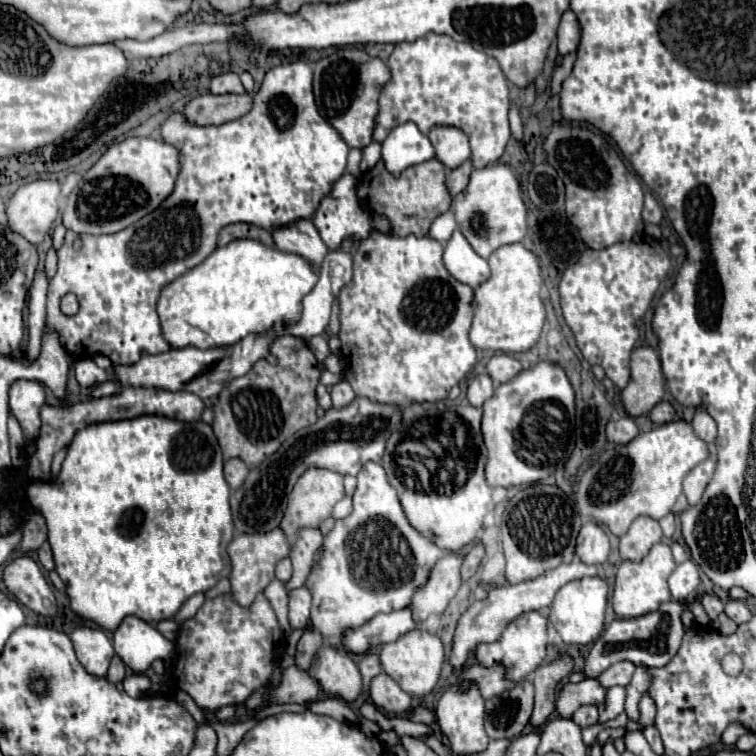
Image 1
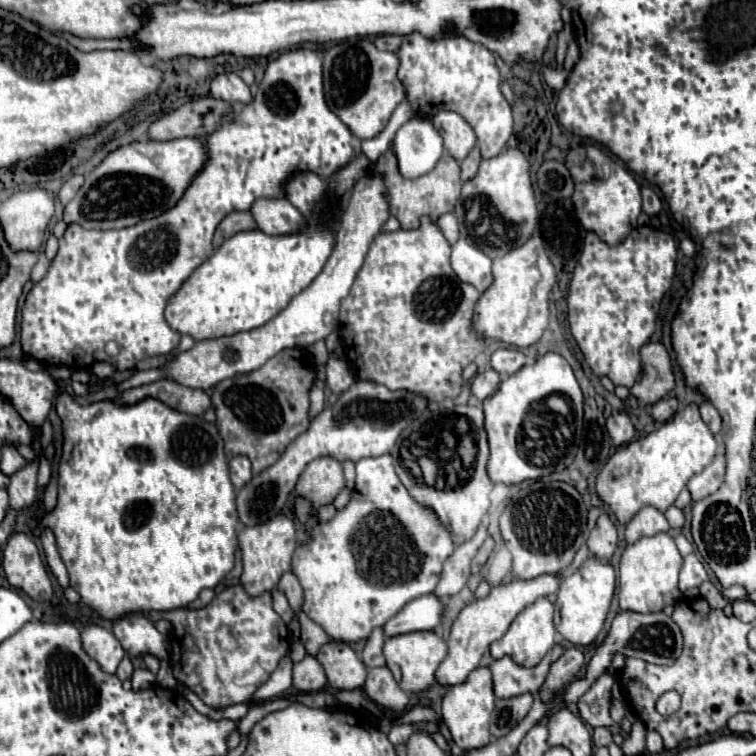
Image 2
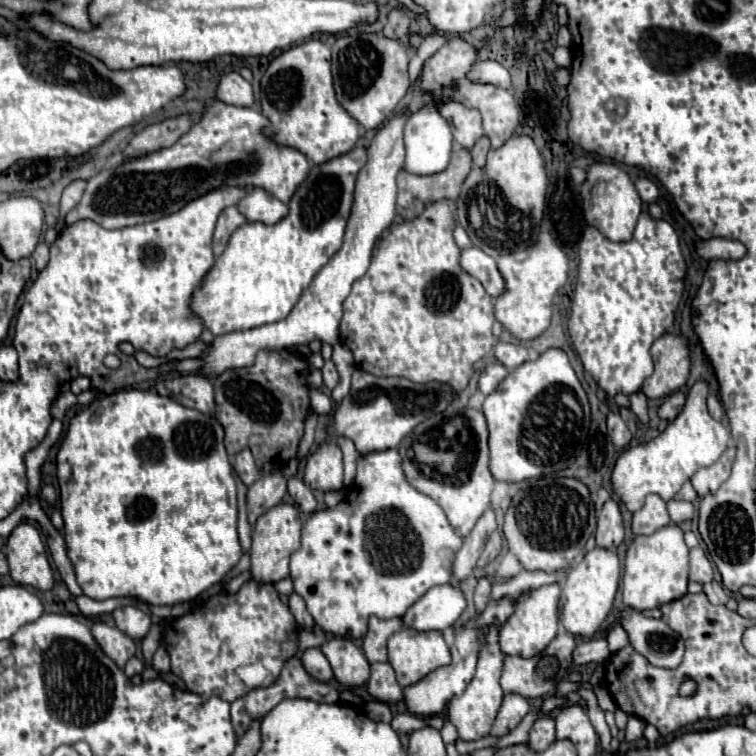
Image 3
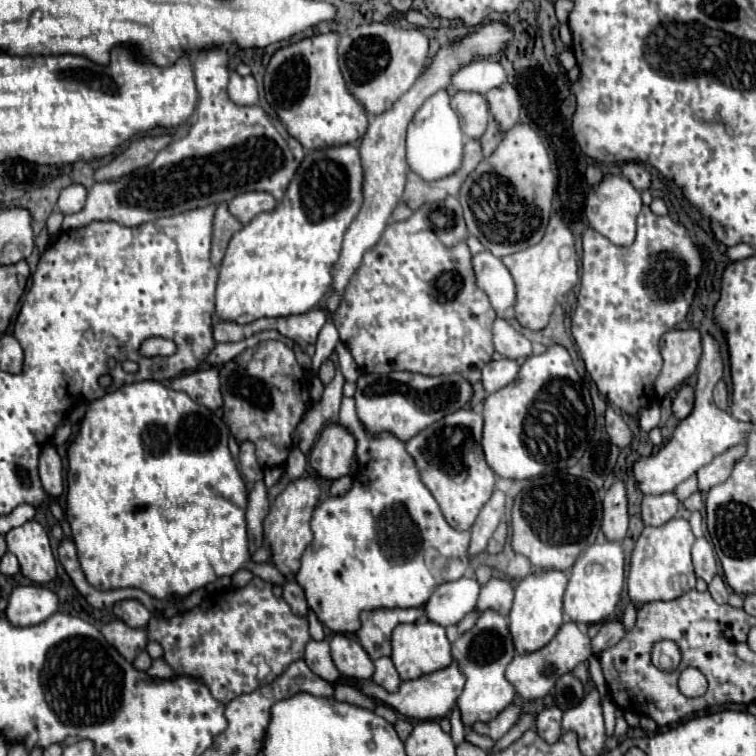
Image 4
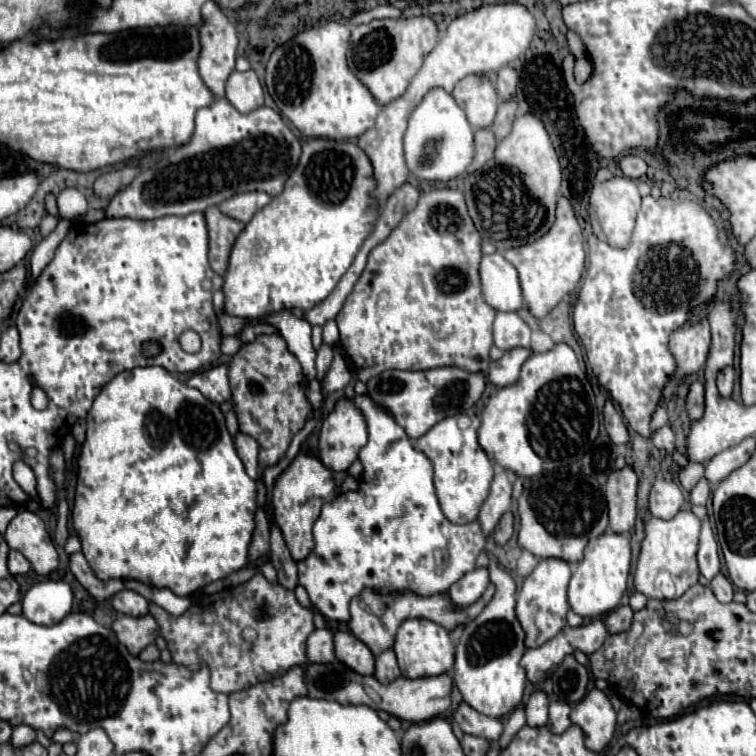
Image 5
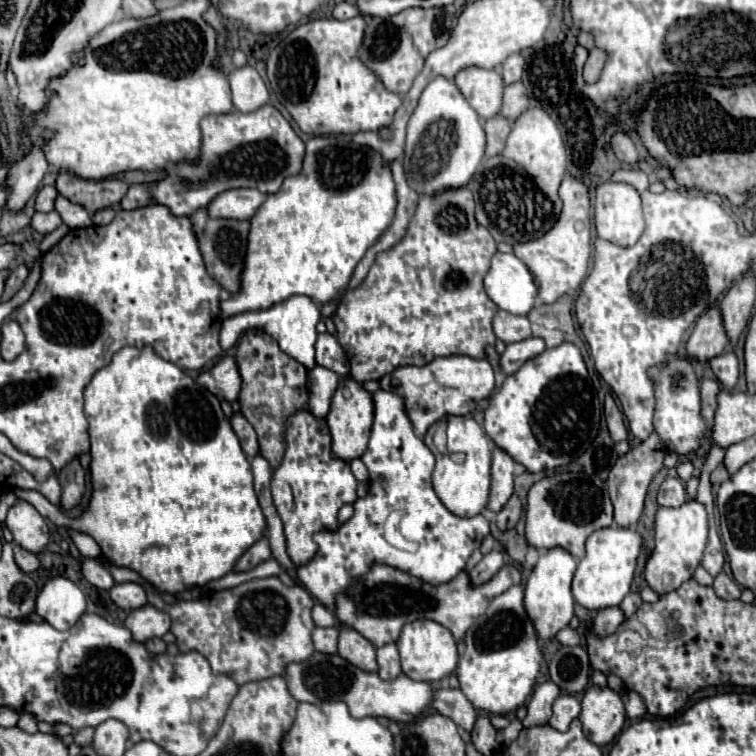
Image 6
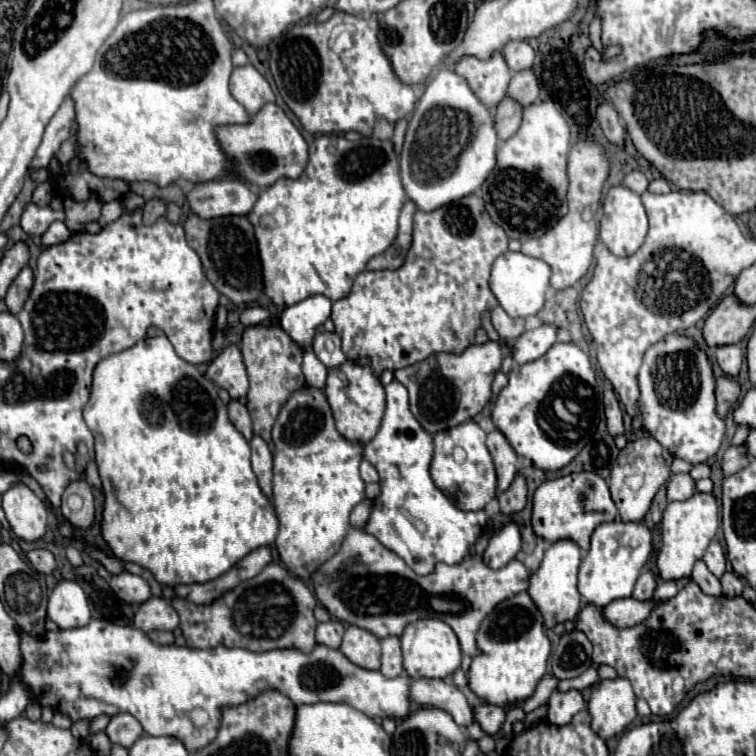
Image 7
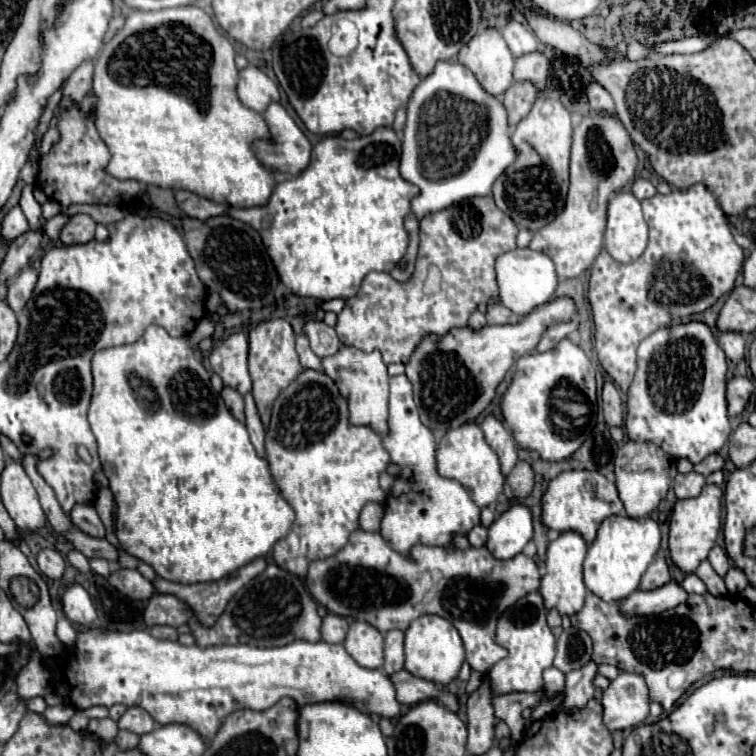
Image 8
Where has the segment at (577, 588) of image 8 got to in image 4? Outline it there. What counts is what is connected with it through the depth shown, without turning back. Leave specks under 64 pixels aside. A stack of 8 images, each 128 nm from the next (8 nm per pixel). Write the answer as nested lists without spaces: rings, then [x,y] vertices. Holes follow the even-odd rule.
[[[558,570],[538,572],[522,578],[514,590],[514,604],[508,616],[508,630],[518,654],[528,654],[544,648],[562,626],[562,596],[566,590],[566,576]]]

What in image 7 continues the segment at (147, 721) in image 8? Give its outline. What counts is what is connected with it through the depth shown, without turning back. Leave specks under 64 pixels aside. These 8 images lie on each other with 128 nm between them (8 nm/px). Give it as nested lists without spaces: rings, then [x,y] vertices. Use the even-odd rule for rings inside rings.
[[[120,714],[120,716],[112,716],[110,724],[106,726],[106,736],[110,738],[112,744],[130,748],[140,736],[142,736],[142,728],[140,722],[134,716],[128,714]]]

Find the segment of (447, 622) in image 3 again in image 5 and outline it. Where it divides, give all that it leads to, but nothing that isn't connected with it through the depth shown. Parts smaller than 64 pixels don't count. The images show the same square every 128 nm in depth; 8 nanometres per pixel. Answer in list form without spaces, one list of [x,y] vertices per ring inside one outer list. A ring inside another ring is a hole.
[[[476,568],[468,574],[464,574],[456,584],[452,584],[448,588],[448,598],[454,604],[454,608],[468,608],[472,606],[484,592],[484,588],[488,586],[490,578],[488,578],[488,570],[486,568]]]

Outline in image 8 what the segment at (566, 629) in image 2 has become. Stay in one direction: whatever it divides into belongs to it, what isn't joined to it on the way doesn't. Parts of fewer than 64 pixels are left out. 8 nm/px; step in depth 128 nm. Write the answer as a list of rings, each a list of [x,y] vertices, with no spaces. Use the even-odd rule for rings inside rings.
[[[610,516],[600,528],[598,536],[588,548],[584,560],[584,584],[586,588],[602,598],[604,602],[618,602],[628,594],[638,590],[640,578],[646,572],[648,564],[654,560],[660,548],[660,528],[652,518],[628,518],[628,516]]]

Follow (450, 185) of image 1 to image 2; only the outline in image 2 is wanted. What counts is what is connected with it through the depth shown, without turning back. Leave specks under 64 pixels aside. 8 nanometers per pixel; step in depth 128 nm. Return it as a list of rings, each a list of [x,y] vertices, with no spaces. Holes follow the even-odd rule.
[[[474,148],[474,150],[460,162],[460,178],[462,178],[462,182],[470,180],[470,178],[478,172],[480,160],[482,160],[482,158],[480,158],[480,150]]]

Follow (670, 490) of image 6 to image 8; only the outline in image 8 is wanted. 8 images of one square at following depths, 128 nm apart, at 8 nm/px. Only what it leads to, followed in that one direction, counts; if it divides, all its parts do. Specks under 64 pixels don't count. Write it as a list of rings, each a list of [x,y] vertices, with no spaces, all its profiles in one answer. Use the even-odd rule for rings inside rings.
[[[688,472],[688,474],[676,474],[674,480],[674,492],[676,498],[694,498],[700,494],[704,486],[704,476],[696,474],[696,472]]]

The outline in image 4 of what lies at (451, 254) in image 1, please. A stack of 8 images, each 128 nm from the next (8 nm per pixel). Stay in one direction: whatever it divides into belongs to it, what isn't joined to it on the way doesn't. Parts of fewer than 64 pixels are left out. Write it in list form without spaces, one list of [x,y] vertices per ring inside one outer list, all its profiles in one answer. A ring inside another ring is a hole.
[[[484,250],[472,256],[472,266],[478,286],[488,294],[496,312],[498,314],[508,312],[514,304],[516,290],[514,290],[514,280],[508,268],[502,264],[502,260]]]

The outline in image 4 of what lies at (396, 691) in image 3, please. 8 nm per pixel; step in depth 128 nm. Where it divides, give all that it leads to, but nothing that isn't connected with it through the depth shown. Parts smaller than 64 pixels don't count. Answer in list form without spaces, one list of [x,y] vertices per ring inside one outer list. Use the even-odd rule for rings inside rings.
[[[380,658],[374,662],[374,676],[372,676],[372,682],[382,686],[386,692],[396,692],[398,686],[400,686],[400,678],[398,678],[398,672],[392,664],[390,658]]]

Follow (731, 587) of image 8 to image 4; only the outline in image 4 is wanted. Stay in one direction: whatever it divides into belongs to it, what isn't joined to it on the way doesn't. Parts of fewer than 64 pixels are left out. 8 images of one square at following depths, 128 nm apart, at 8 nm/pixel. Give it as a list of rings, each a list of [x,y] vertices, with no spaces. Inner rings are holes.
[[[716,576],[716,578],[708,584],[708,592],[712,594],[714,602],[718,602],[718,604],[726,604],[726,602],[728,602],[728,588],[726,588],[726,584],[722,582],[720,576]]]

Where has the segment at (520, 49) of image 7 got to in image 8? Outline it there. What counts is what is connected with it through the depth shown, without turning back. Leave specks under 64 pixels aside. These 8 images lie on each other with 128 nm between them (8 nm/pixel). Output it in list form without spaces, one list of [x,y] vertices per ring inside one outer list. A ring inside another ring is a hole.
[[[510,20],[508,26],[504,28],[502,36],[504,36],[510,52],[514,54],[514,58],[536,52],[536,36],[518,20]]]

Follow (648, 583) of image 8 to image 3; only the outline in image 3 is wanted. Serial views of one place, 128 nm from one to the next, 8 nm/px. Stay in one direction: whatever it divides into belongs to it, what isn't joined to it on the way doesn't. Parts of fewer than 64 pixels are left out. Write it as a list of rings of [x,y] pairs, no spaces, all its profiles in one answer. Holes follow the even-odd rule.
[[[590,638],[580,642],[574,648],[572,654],[572,666],[580,666],[580,664],[588,664],[588,662],[606,662],[610,656],[608,652],[608,644],[606,638]]]

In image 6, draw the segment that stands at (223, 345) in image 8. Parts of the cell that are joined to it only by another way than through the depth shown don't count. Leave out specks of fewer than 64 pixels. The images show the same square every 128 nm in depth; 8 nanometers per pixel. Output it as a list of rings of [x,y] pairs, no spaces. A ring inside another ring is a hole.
[[[230,356],[222,358],[210,370],[204,370],[196,382],[226,402],[234,402],[240,392],[240,374],[236,372],[236,362]]]

